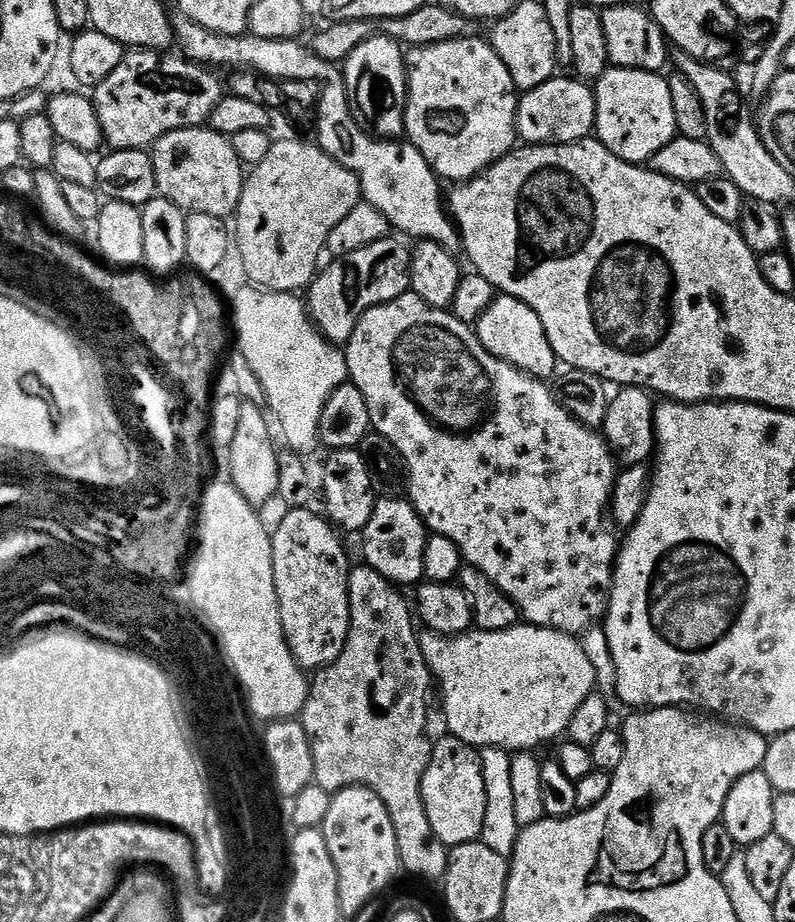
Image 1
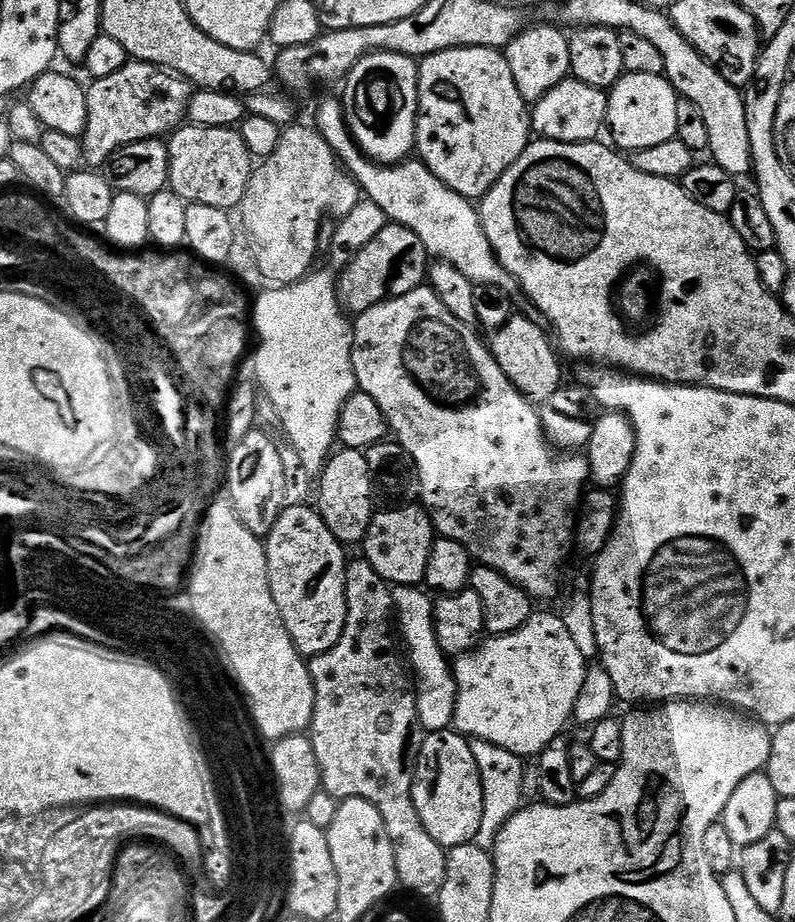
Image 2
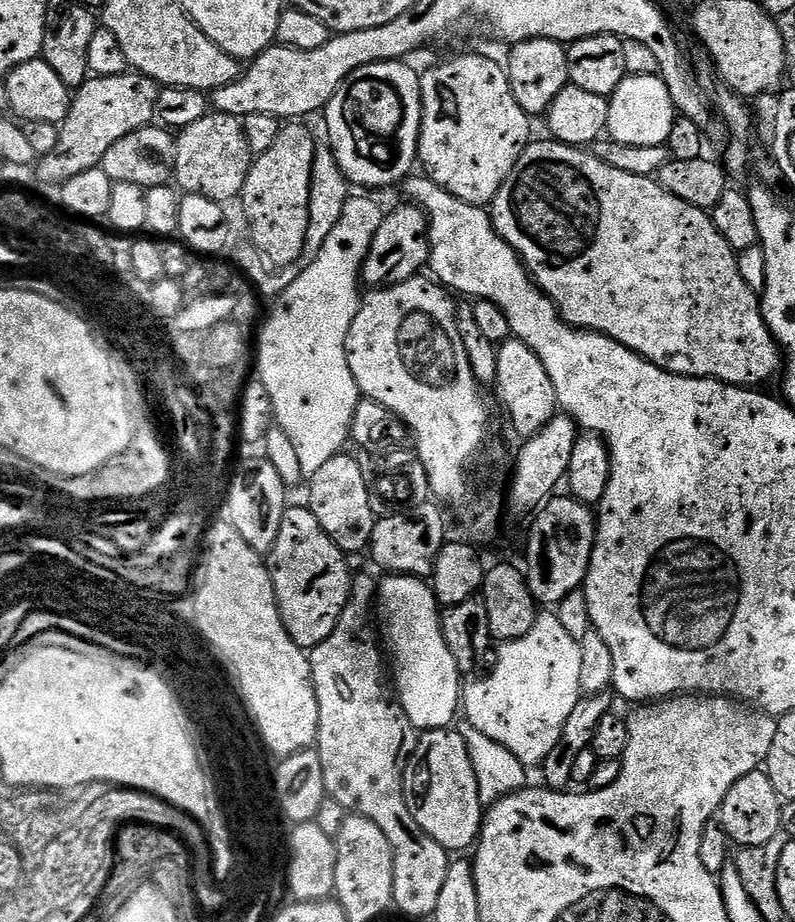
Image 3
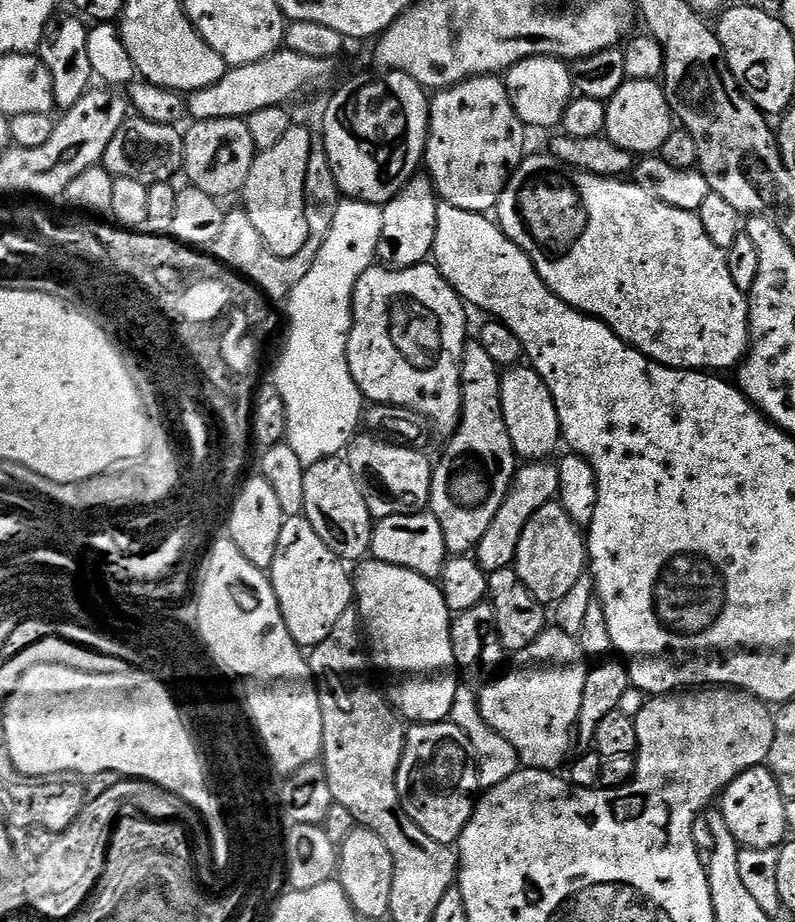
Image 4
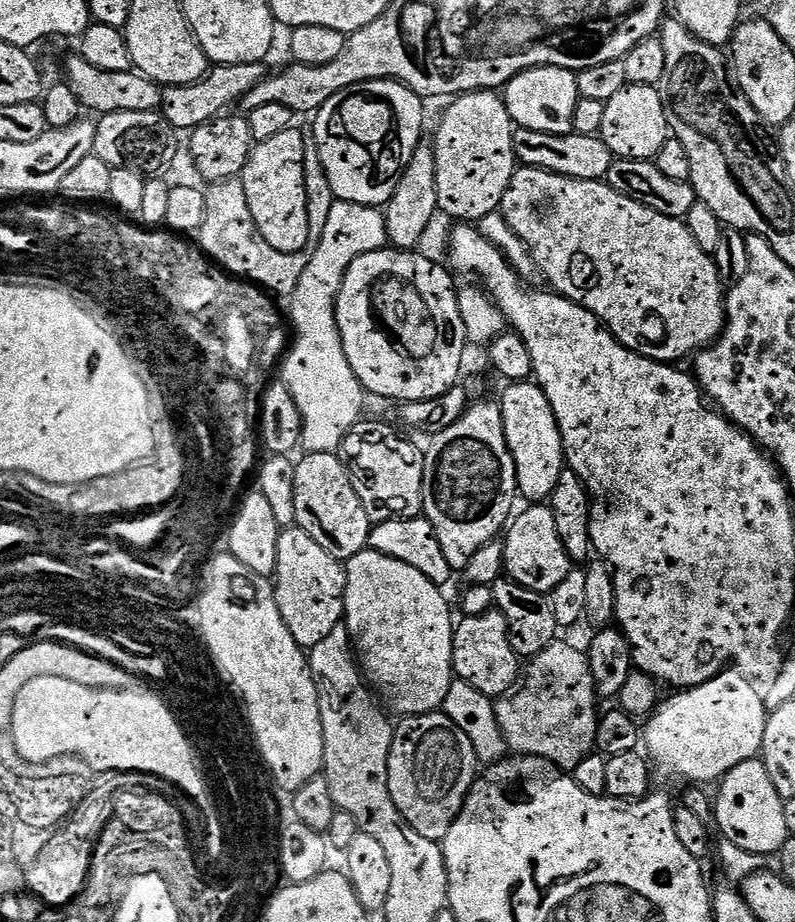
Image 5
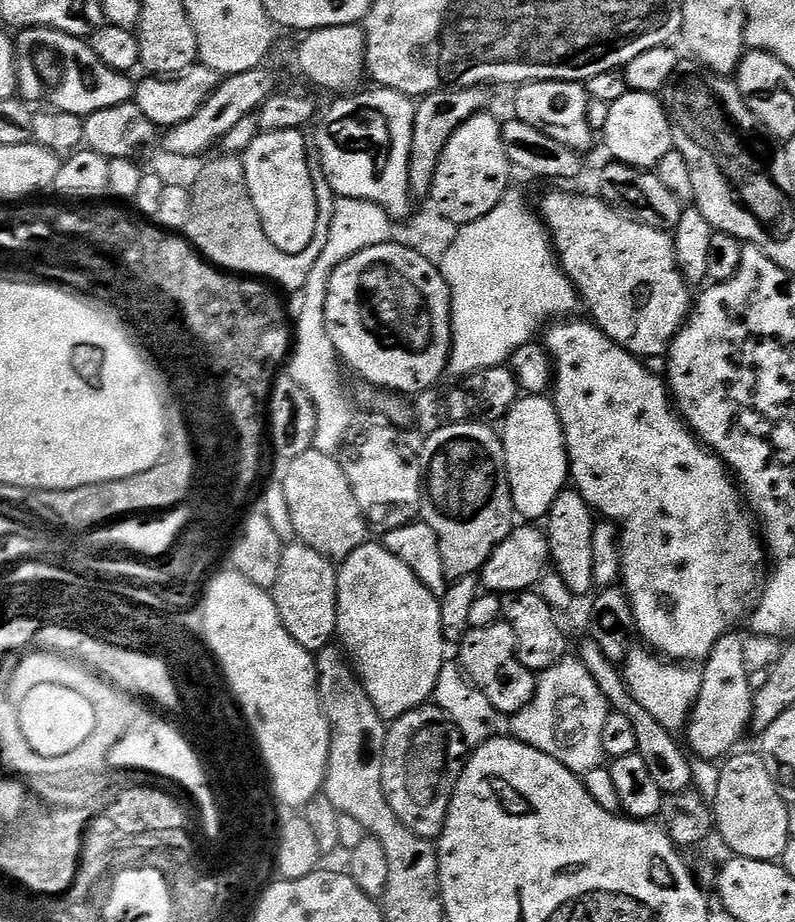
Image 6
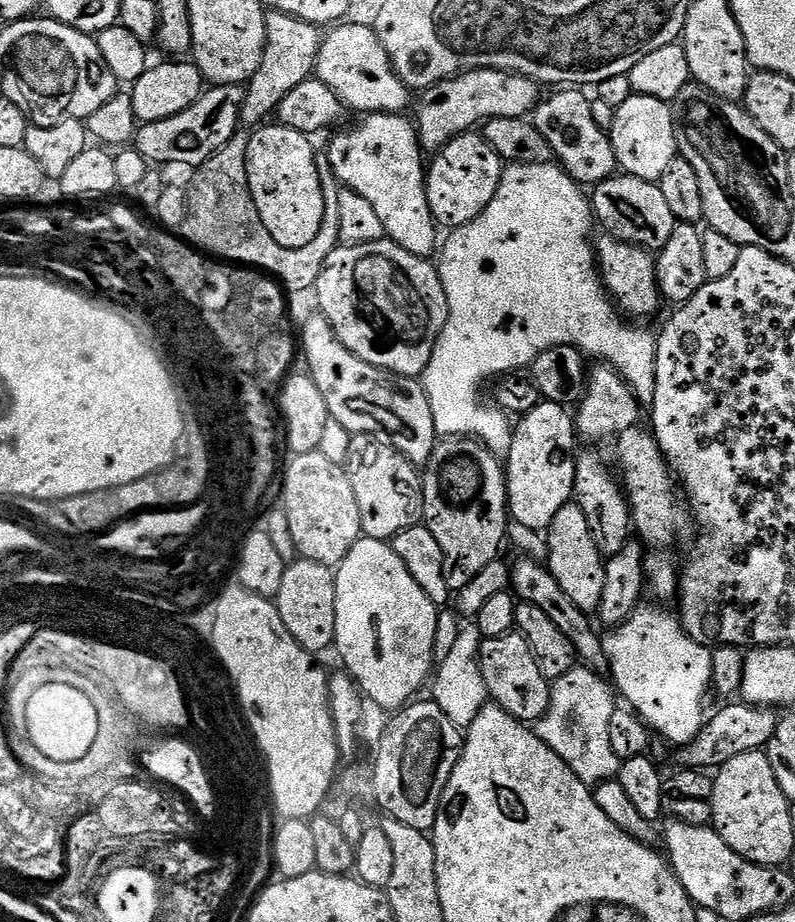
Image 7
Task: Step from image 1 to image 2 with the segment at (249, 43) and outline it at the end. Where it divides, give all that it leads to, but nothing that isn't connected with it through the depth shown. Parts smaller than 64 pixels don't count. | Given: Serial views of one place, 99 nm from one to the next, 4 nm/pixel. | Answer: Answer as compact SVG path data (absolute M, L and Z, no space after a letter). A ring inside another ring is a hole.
M339 99L321 102L320 109L316 112L314 127L319 132L320 137L328 143L330 150L346 169L348 175L356 181L366 199L374 202L374 206L380 206L391 223L401 224L410 230L414 230L414 234L418 234L418 238L422 242L424 249L427 250L429 257L444 260L450 266L454 266L464 277L471 280L473 285L493 284L495 288L502 289L509 287L510 277L496 260L494 250L482 230L477 205L473 201L466 199L465 196L458 194L454 190L450 190L450 186L446 186L419 159L409 158L402 164L387 166L376 164L368 159L357 147L356 140L353 139L352 132L349 131L348 124L344 121L344 106Z

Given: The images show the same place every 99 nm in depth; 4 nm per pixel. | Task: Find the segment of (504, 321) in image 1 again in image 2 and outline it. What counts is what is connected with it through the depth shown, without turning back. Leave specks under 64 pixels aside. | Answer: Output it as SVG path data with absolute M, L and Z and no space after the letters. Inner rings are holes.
M513 314L502 327L495 329L491 336L490 351L496 359L496 365L500 367L502 374L506 374L506 378L510 378L513 386L529 400L543 402L546 398L550 398L550 394L554 394L554 390L561 388L561 357L553 341L549 337L548 341L526 317Z

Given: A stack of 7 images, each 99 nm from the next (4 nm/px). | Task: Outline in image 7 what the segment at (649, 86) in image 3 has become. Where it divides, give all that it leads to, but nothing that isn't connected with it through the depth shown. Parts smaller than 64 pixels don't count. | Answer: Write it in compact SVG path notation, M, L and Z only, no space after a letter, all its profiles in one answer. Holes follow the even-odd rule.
M633 94L614 109L610 129L616 163L629 176L658 182L662 174L678 159L676 146L676 118L667 100Z

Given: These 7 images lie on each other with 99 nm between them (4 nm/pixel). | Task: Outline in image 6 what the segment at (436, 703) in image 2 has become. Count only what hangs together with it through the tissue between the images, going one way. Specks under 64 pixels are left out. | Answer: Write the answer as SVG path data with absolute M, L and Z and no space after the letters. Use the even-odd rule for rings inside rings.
M365 542L360 545L358 550L351 552L339 565L336 574L336 585L338 586L336 636L338 640L341 640L339 643L342 645L343 651L346 653L347 659L350 661L356 675L360 677L370 702L374 702L374 710L378 710L378 714L384 721L391 722L410 710L425 707L433 699L436 683L438 682L438 674L446 662L446 656L444 656L444 627L446 627L446 621L441 601L430 590L426 590L426 586L422 586L422 582L418 582L418 578L410 570L410 566L406 566L406 562L394 558L394 554L386 551L383 543L380 542L376 542L376 544Z

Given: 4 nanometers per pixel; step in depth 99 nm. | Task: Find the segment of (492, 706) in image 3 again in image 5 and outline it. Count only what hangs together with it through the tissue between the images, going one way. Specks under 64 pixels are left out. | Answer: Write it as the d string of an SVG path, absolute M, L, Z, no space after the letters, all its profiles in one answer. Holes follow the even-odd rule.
M557 642L551 644L546 650L542 650L542 654L531 657L529 664L532 665L529 668L527 665L526 679L522 687L513 691L507 698L495 701L498 726L502 730L504 741L508 743L513 753L522 756L537 756L552 764L557 764L566 773L575 773L578 762L582 762L582 758L593 755L596 748L598 697L587 655L581 649L579 652L572 644Z

